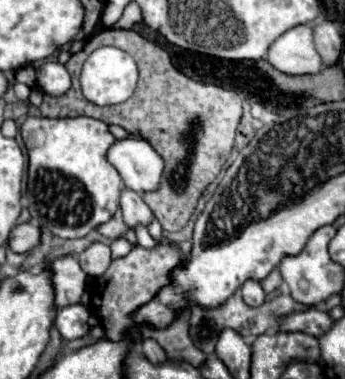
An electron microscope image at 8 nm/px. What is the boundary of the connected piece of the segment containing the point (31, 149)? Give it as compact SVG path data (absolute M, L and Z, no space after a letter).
M76 116L76 118L28 118L22 128L22 140L28 148L28 210L32 214L32 222L48 228L60 238L82 238L90 230L98 228L100 224L108 222L120 204L120 192L124 188L122 178L118 176L118 170L106 160L106 152L110 150L110 144L116 142L116 138L110 134L108 124L96 118L88 116Z

